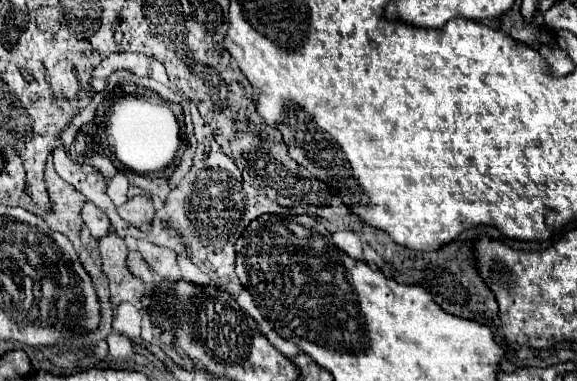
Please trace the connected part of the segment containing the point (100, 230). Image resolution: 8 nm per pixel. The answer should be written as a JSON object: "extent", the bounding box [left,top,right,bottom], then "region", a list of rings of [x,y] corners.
{"extent":[82,202,110,238],"region":[[[84,202],[84,206],[82,206],[82,220],[84,220],[86,228],[92,232],[94,238],[106,236],[110,232],[108,216],[102,210],[98,210],[92,202]]]}

